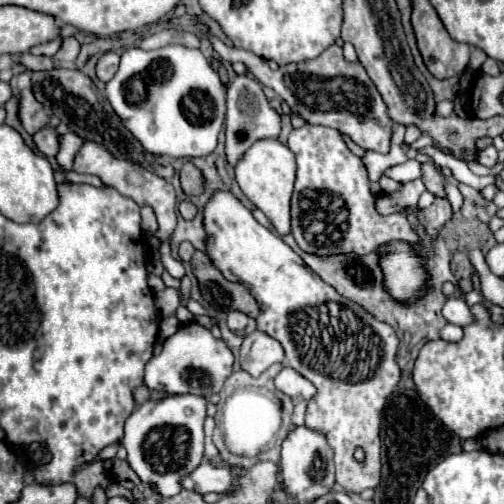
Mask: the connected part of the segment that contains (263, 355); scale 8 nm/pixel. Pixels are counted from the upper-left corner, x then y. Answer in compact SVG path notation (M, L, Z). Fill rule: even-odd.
M254 330L244 338L240 350L240 366L250 376L258 378L272 364L282 364L282 362L284 362L284 348L278 340L270 338L260 330Z

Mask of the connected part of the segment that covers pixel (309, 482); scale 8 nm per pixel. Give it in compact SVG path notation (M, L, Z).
M296 426L282 442L282 482L300 502L312 502L334 486L334 450L326 436L308 426Z

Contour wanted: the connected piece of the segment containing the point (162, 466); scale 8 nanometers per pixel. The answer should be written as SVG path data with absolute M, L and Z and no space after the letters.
M180 394L166 396L158 402L148 400L136 408L124 424L122 446L128 452L128 464L144 484L154 486L162 498L176 496L182 490L182 480L192 474L204 460L204 418L206 418L204 396Z

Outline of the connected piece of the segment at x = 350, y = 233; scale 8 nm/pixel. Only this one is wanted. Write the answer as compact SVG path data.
M304 124L288 136L288 148L296 156L296 184L291 198L291 231L300 250L316 256L368 254L380 242L406 240L422 244L410 228L406 214L382 216L374 208L374 196L368 188L364 162L350 152L342 132L328 126Z

